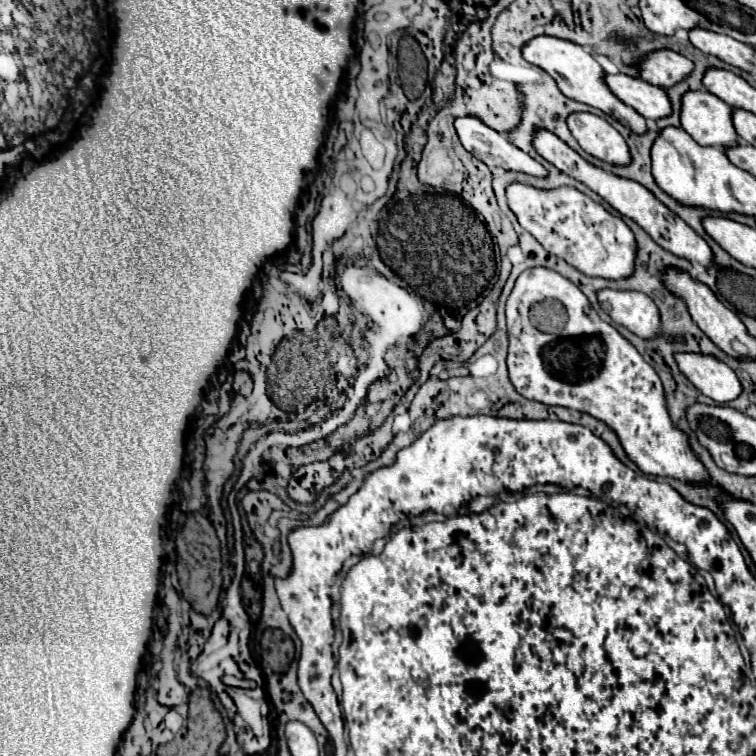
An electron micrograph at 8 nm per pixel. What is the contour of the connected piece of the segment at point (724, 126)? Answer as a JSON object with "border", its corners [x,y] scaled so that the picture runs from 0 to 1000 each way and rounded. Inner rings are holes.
{"border":[[[907,120],[899,139],[902,171],[926,192],[976,192],[968,165],[968,142],[939,120]]]}

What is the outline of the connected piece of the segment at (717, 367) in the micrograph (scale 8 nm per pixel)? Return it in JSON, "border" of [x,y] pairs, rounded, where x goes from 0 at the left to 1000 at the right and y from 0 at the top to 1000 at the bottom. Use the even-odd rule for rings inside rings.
{"border":[[[892,467],[899,491],[923,517],[947,533],[963,533],[979,522],[979,504],[971,491],[939,467]]]}

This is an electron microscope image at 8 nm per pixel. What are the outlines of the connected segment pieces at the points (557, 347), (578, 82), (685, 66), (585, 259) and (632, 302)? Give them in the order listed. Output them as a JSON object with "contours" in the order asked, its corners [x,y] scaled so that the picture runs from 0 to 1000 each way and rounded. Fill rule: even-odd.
{"contours":[[[[725,353],[690,358],[669,398],[669,427],[675,451],[672,496],[688,522],[796,554],[817,573],[831,604],[857,628],[937,636],[937,626],[910,591],[907,575],[886,560],[868,491],[828,446],[794,422],[775,390],[754,369]],[[720,396],[741,398],[751,414],[749,430],[735,440],[720,440],[701,425],[701,406]]],[[[714,46],[714,49],[704,49],[698,57],[693,57],[690,62],[690,75],[720,91],[738,112],[738,118],[751,128],[751,131],[759,131],[759,134],[767,134],[767,136],[775,136],[780,142],[788,142],[794,147],[799,147],[802,152],[812,155],[815,160],[820,160],[823,165],[833,168],[839,176],[852,176],[854,173],[854,157],[849,152],[844,152],[836,142],[825,139],[815,126],[810,126],[810,120],[804,120],[802,110],[799,110],[799,94],[794,89],[794,83],[786,78],[783,67],[765,60],[765,57],[757,57],[757,54],[749,54],[749,52],[738,52],[738,49],[728,49],[728,46]]],[[[865,65],[841,83],[847,104],[878,118],[905,104],[915,89],[913,78],[886,65]]],[[[677,239],[669,247],[669,261],[685,295],[706,311],[725,335],[743,340],[765,358],[799,369],[825,369],[839,361],[841,319],[833,300],[770,253],[759,247],[709,250],[704,245]]],[[[794,382],[794,406],[810,419],[810,425],[825,430],[847,446],[862,446],[870,440],[873,419],[865,398],[847,385],[820,385],[820,382]]]]}

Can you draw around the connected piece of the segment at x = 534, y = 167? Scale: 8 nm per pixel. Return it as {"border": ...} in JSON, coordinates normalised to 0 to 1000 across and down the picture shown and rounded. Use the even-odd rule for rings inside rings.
{"border":[[[603,155],[601,168],[606,173],[611,192],[635,213],[640,213],[648,224],[677,224],[714,234],[722,231],[720,221],[712,213],[706,213],[698,202],[677,192],[669,184],[669,179],[646,168],[635,155]]]}

